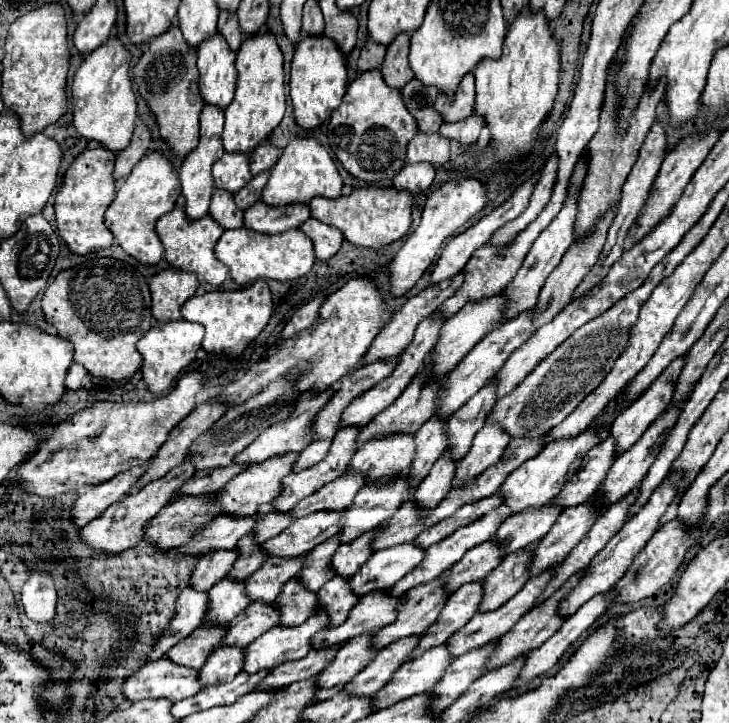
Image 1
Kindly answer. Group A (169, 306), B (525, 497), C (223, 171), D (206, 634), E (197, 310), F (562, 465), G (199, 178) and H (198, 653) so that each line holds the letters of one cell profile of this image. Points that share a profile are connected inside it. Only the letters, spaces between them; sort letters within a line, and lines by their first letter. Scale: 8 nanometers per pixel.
A
B F
C
D H
E
G

